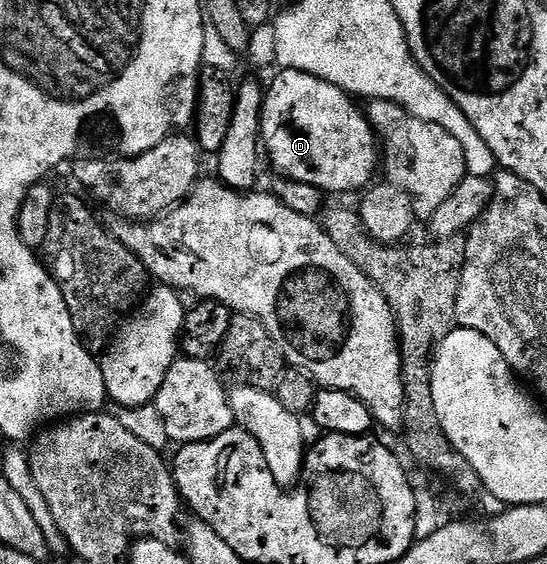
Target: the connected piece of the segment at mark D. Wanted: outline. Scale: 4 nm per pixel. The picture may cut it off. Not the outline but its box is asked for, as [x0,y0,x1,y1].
[261,69,381,195]

